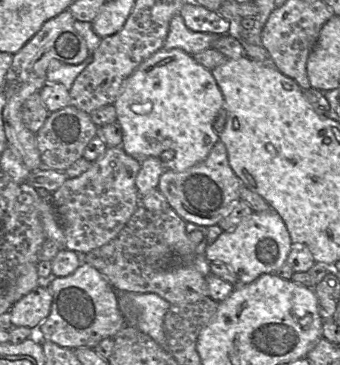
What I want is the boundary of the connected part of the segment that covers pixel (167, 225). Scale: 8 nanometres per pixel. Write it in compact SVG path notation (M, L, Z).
M122 146L108 147L106 152L83 174L76 178L67 179L61 187L52 193L52 204L59 219L60 225L66 238L65 249L75 251L80 254L80 263L88 263L97 269L107 281L114 287L117 292L134 292L134 293L155 293L168 301L171 305L188 305L199 302L209 297L208 285L204 275L193 263L196 255L198 244L204 238L199 231L188 234L186 231L187 222L182 219L171 207L165 211L152 212L139 204L139 195L136 188L136 178L141 168L141 160L128 155Z

